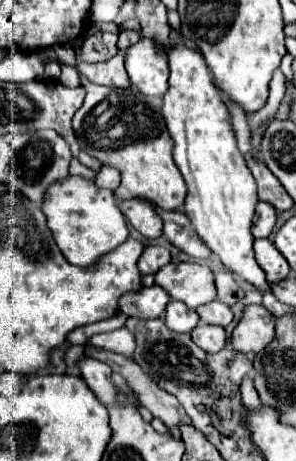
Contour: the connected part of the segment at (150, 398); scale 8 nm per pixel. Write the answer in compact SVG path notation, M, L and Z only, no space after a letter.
M91 344L85 346L85 354L107 362L113 372L119 372L127 380L129 388L137 394L139 402L149 408L151 414L159 418L165 426L179 426L181 422L189 422L189 416L183 412L183 406L175 400L175 396L163 392L151 378L145 376L145 372L133 360L127 360L127 356L115 356L115 352L91 348Z

